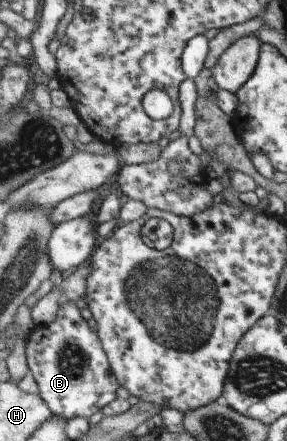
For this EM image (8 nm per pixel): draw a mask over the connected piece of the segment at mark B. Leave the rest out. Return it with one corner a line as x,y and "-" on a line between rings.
64,300
54,323
30,332
26,355
29,370
39,386
39,395
54,416
89,420
118,397
119,380
112,372
97,331
90,329
80,309
68,300

